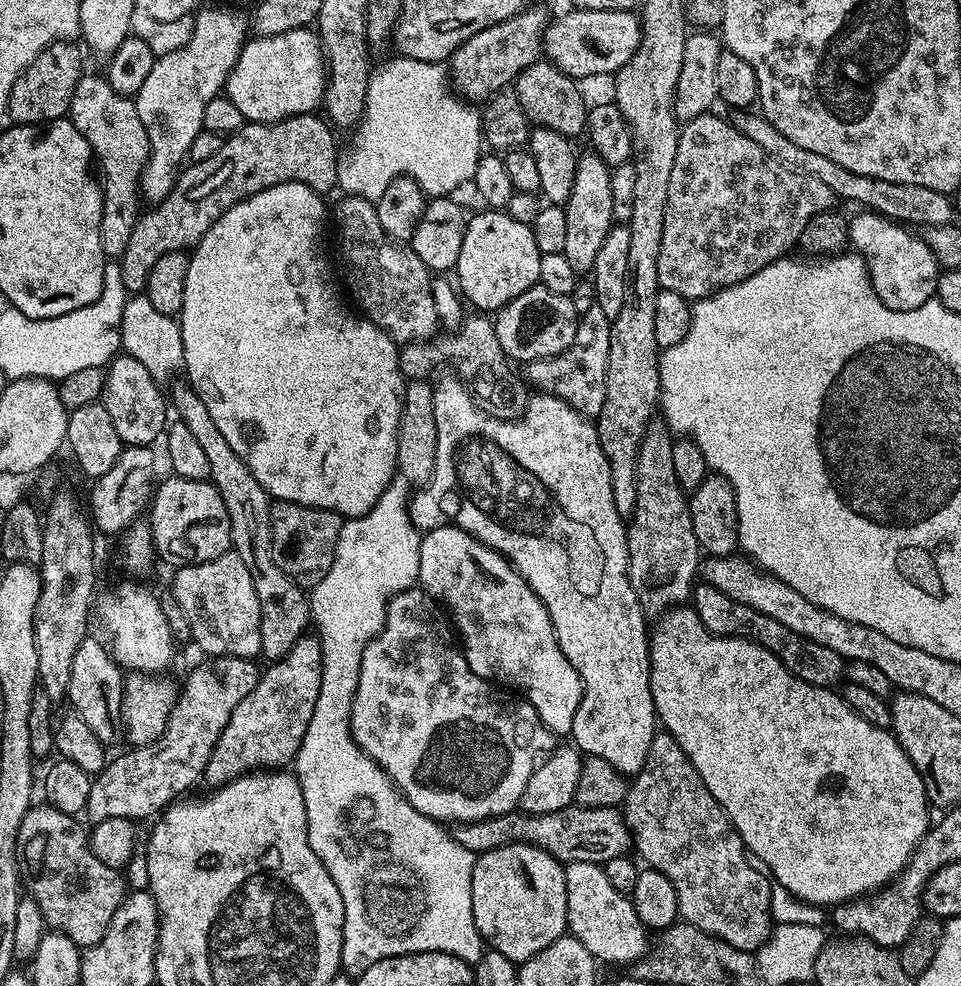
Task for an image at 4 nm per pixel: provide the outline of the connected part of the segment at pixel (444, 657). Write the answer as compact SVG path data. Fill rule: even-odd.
M413 586L389 599L384 628L369 642L362 654L362 666L358 674L358 686L352 699L352 713L350 714L352 740L385 772L389 780L408 799L410 806L414 806L414 810L426 814L431 820L467 822L506 814L519 805L522 790L526 790L526 782L530 782L530 774L534 774L534 770L538 770L538 766L542 766L544 759L552 752L554 737L550 729L542 722L542 718L538 718L534 706L530 706L527 700L512 698L516 700L504 701L499 691L501 692L501 689L493 681L478 678L478 674L470 670L461 645L454 639L449 617L442 611L441 605L433 600L423 588Z

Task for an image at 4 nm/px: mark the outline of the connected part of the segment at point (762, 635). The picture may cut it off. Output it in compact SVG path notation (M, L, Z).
M697 583L692 589L690 604L695 608L706 630L710 630L716 636L742 636L745 640L760 644L766 650L770 650L770 654L779 656L780 661L802 682L812 684L815 688L835 689L845 679L846 661L834 654L834 650L818 646L818 642L810 642L810 638L794 634L786 626L782 626L782 622L722 594L722 590L718 590L713 584Z

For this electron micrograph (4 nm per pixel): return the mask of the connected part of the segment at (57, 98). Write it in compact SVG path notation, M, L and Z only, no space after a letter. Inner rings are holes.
M55 40L14 82L14 90L10 90L7 119L13 125L30 124L43 126L52 120L63 120L68 116L70 102L74 98L74 86L78 86L80 77L85 75L84 60L76 49L75 43L66 40Z

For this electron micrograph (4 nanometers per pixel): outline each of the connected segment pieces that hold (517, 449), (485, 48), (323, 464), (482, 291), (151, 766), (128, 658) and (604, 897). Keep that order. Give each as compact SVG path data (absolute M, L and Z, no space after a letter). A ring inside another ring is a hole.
M455 375L444 376L440 381L435 381L432 393L434 394L434 422L438 426L438 446L436 447L436 457L434 458L434 470L432 471L431 478L428 479L427 484L417 487L415 491L411 493L410 496L410 511L412 514L412 522L417 528L421 530L427 530L429 528L438 528L441 524L445 522L451 522L456 525L456 527L466 530L474 538L478 538L486 546L490 546L496 552L503 554L506 559L511 562L512 567L515 568L516 572L524 577L524 580L530 586L530 590L534 590L534 594L538 594L538 598L546 606L546 610L550 614L550 622L554 626L556 631L556 637L558 638L558 646L562 646L562 654L566 654L566 658L570 658L570 666L574 666L574 670L578 670L578 674L582 678L584 683L584 693L582 694L582 702L578 706L578 714L574 714L574 726L570 733L571 739L576 739L574 741L575 747L579 749L584 756L597 756L602 758L606 762L610 762L610 766L614 766L614 770L618 770L626 778L635 777L637 772L642 770L642 766L646 762L648 757L648 751L650 750L650 742L656 736L658 731L658 717L656 715L656 707L652 701L652 695L650 694L650 670L652 669L652 663L650 662L650 654L648 653L648 645L650 643L650 628L648 628L644 623L646 623L646 617L643 608L640 607L638 598L634 594L634 586L630 586L630 578L628 577L628 529L626 527L625 517L618 514L618 506L614 506L614 490L610 486L610 462L606 462L606 454L602 450L600 445L600 439L596 433L596 425L587 416L583 416L578 410L574 410L566 402L562 402L558 398L553 396L545 396L543 394L536 394L531 397L528 405L526 406L525 414L522 417L518 417L516 420L506 420L500 419L489 415L487 411L482 407L479 408L478 405L472 401L472 396L470 393L464 389L466 386L463 379L457 378Z
M528 6L518 15L506 18L494 26L486 26L486 30L466 38L464 44L458 46L450 57L451 83L459 89L463 99L469 102L483 102L499 88L509 87L523 68L541 59L544 29L549 23L550 15L546 9Z
M290 182L270 186L230 210L223 212L206 230L206 234L195 248L191 249L186 270L186 302L182 306L178 321L180 323L182 346L184 347L183 371L188 371L187 383L202 398L210 418L222 430L222 438L230 442L230 450L250 466L250 474L273 501L285 500L311 508L325 508L337 512L341 518L361 516L376 505L378 498L390 486L392 477L397 475L398 438L400 422L404 415L404 386L406 377L400 373L400 348L382 331L373 320L351 312L346 305L340 304L340 292L332 277L332 268L326 257L320 253L319 236L324 232L325 197L310 186Z
M504 210L483 211L477 216L468 216L466 234L462 238L462 251L458 253L458 262L454 269L454 280L463 299L476 307L473 309L492 314L505 308L514 298L518 298L518 294L537 287L540 278L540 251L534 242L531 224L514 222L514 218L510 218Z
M213 656L205 659L205 664L200 664L188 676L188 681L182 684L182 689L179 691L178 699L174 710L168 719L168 729L154 742L149 744L141 744L139 746L129 747L129 752L124 752L121 756L113 755L108 763L104 765L101 772L95 773L92 785L90 786L90 798L88 799L87 815L93 816L93 821L99 822L106 818L137 818L136 816L152 816L163 813L164 809L169 804L175 804L181 799L183 792L188 792L197 783L201 783L204 771L206 770L206 762L210 762L210 754L214 754L214 746L218 746L218 738L222 738L222 730L226 730L226 722L230 722L230 714L234 714L234 709L238 707L238 702L242 702L242 698L246 698L246 694L250 694L250 690L254 690L254 686L258 686L262 675L261 665L256 665L255 659L247 660L246 658L238 658L237 656Z
M124 580L117 588L103 592L99 593L94 612L100 615L103 635L116 663L128 672L167 673L178 644L172 639L161 597L156 597L146 585L135 584L132 580Z
M573 862L564 865L564 877L566 878L566 906L568 907L568 927L567 931L590 950L590 954L595 956L597 961L608 964L625 964L631 966L636 961L643 958L650 948L650 940L646 935L646 929L636 916L636 911L631 899L625 893L614 890L610 886L610 881L606 879L603 867L590 862Z

